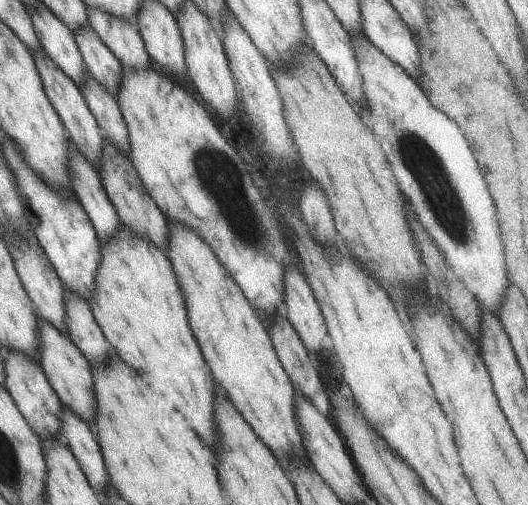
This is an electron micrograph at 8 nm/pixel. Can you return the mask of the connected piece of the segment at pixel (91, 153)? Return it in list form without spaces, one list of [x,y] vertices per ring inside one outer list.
[[[31,51],[33,55],[38,73],[40,74],[44,91],[59,115],[63,126],[67,130],[68,140],[74,145],[74,147],[84,154],[94,165],[97,171],[99,171],[99,161],[103,161],[104,136],[97,124],[96,118],[92,115],[85,97],[82,95],[79,85],[71,78],[67,73],[64,73],[63,69],[57,67],[56,62],[52,61],[51,57],[48,57],[46,53]]]

